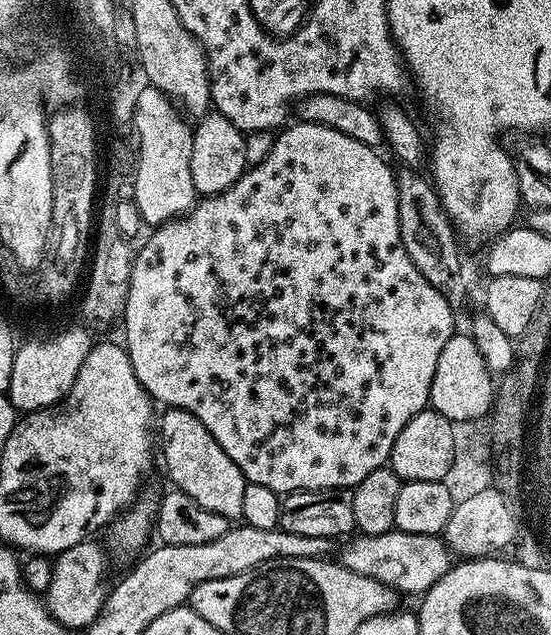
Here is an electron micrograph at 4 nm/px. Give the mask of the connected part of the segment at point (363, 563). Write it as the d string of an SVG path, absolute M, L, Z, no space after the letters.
M394 528L380 535L358 534L343 544L346 545L342 548L340 562L344 567L356 574L376 578L377 581L382 581L400 592L405 592L412 586L412 578L439 579L446 571L446 548L439 535L408 534L407 531Z

